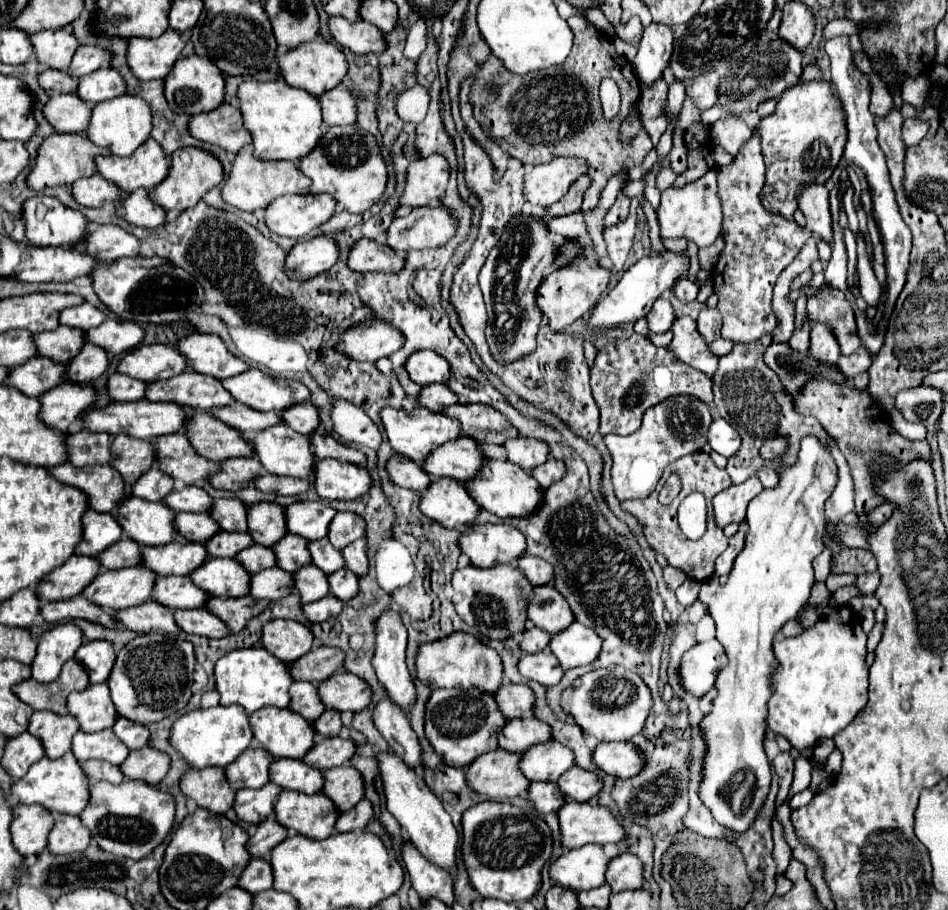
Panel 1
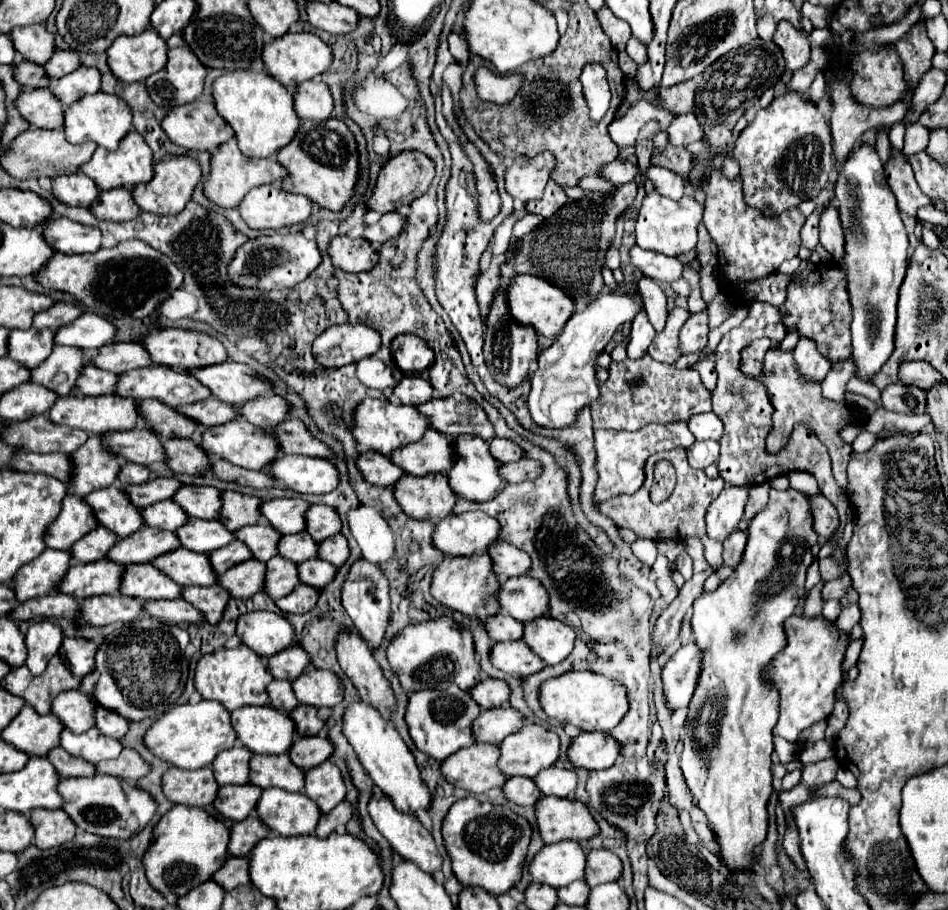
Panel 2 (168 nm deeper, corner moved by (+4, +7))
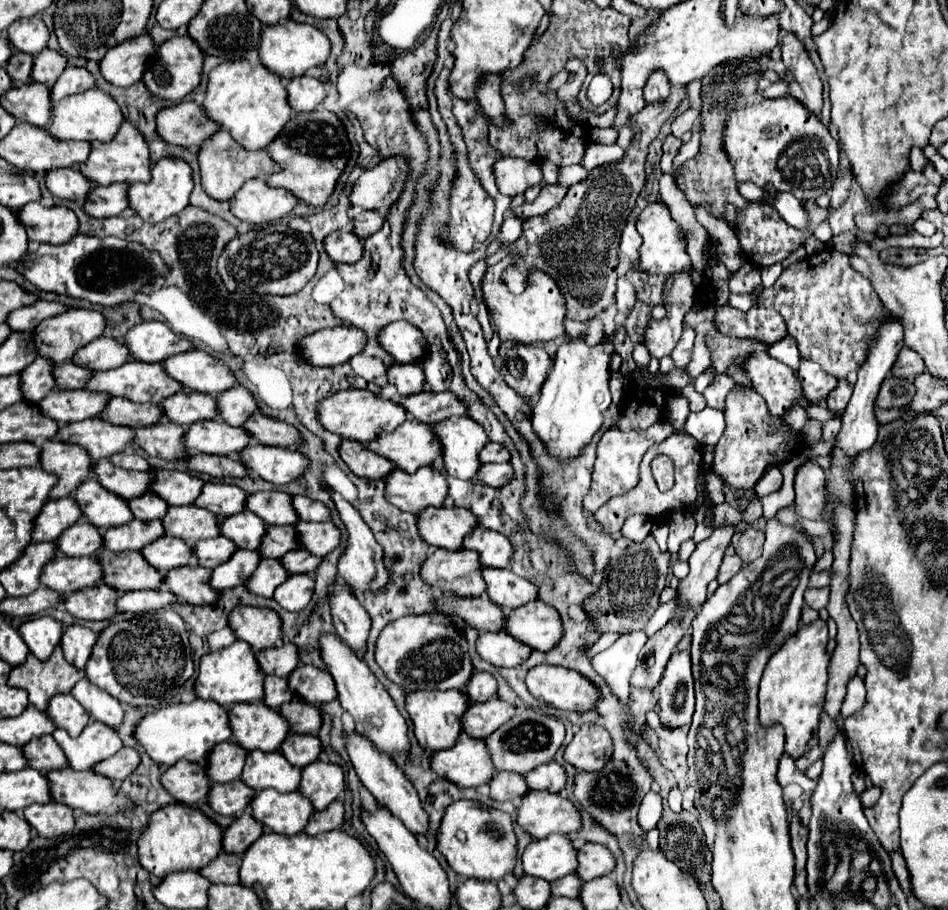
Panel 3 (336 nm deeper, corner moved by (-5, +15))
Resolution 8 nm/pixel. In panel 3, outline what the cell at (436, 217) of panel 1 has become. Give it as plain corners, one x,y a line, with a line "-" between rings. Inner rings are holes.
367,210
353,218
353,234
359,236
361,240
365,240
367,236
371,236
371,232
379,230
379,224
383,224
383,214

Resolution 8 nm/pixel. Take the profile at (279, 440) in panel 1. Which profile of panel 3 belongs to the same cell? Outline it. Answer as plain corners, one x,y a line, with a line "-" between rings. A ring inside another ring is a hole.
219,418
213,420
201,420
187,428
183,434
183,442
187,450
193,452
207,452
207,450
235,450
235,452
223,452
219,456
237,456
247,444
249,444
247,432
243,428
235,428
229,424
223,424

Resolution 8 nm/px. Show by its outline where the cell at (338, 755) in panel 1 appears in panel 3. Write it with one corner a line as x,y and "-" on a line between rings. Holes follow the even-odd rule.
287,734
287,738
281,744
281,754
297,768
305,768
317,756
321,754
321,740
311,734
311,736
299,736
299,734

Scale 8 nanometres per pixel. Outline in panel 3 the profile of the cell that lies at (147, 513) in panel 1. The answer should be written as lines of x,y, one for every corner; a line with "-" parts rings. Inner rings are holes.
93,476
79,484
73,498
81,508
81,516
95,528
105,530
117,524
127,524
127,520
133,520
125,500
119,500
119,496
107,492

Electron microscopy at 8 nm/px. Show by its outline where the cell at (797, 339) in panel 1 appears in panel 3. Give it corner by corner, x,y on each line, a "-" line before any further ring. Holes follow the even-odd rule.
753,352
741,368
751,380
751,388
763,396
773,416
781,416
795,400
803,406
807,404
795,372
787,364
773,360
767,352

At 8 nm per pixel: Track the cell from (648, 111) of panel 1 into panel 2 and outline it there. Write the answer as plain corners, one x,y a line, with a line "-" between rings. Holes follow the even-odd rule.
632,36
627,42
625,51
638,65
641,65
647,61
646,47
637,38
634,38
634,36

